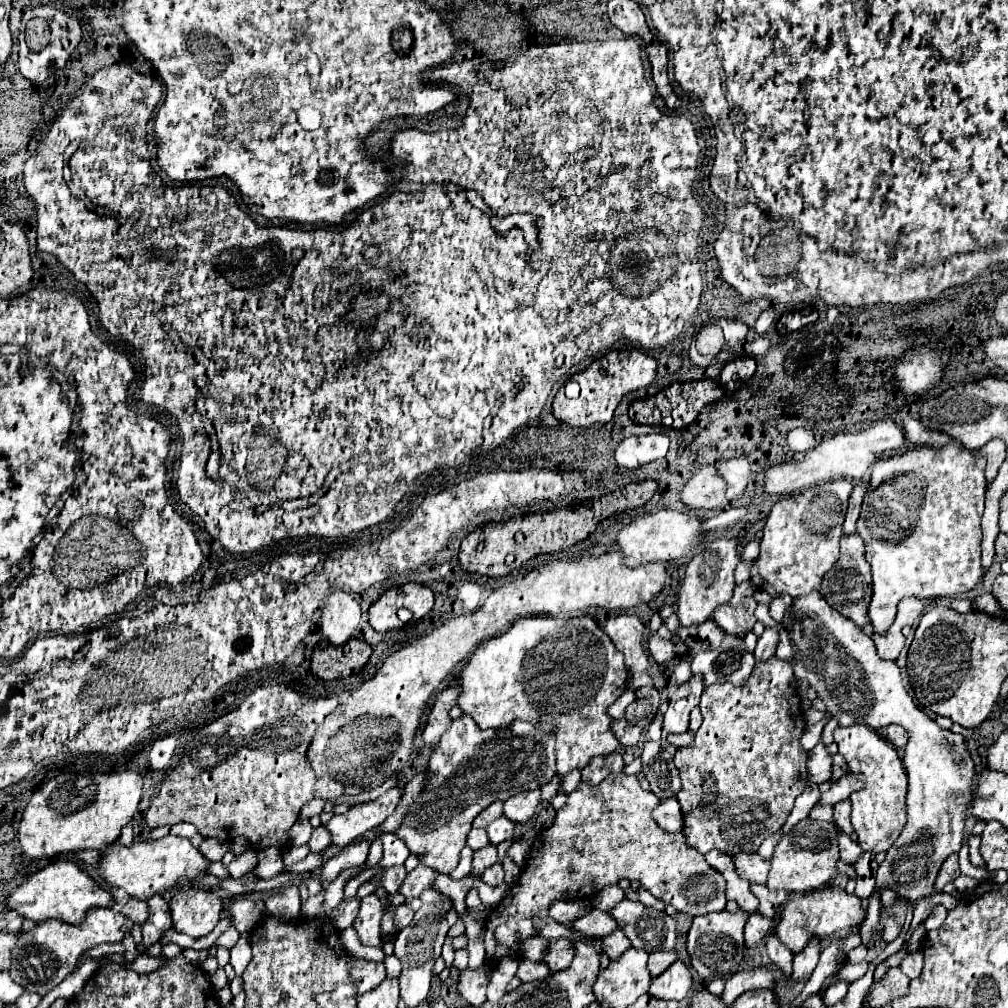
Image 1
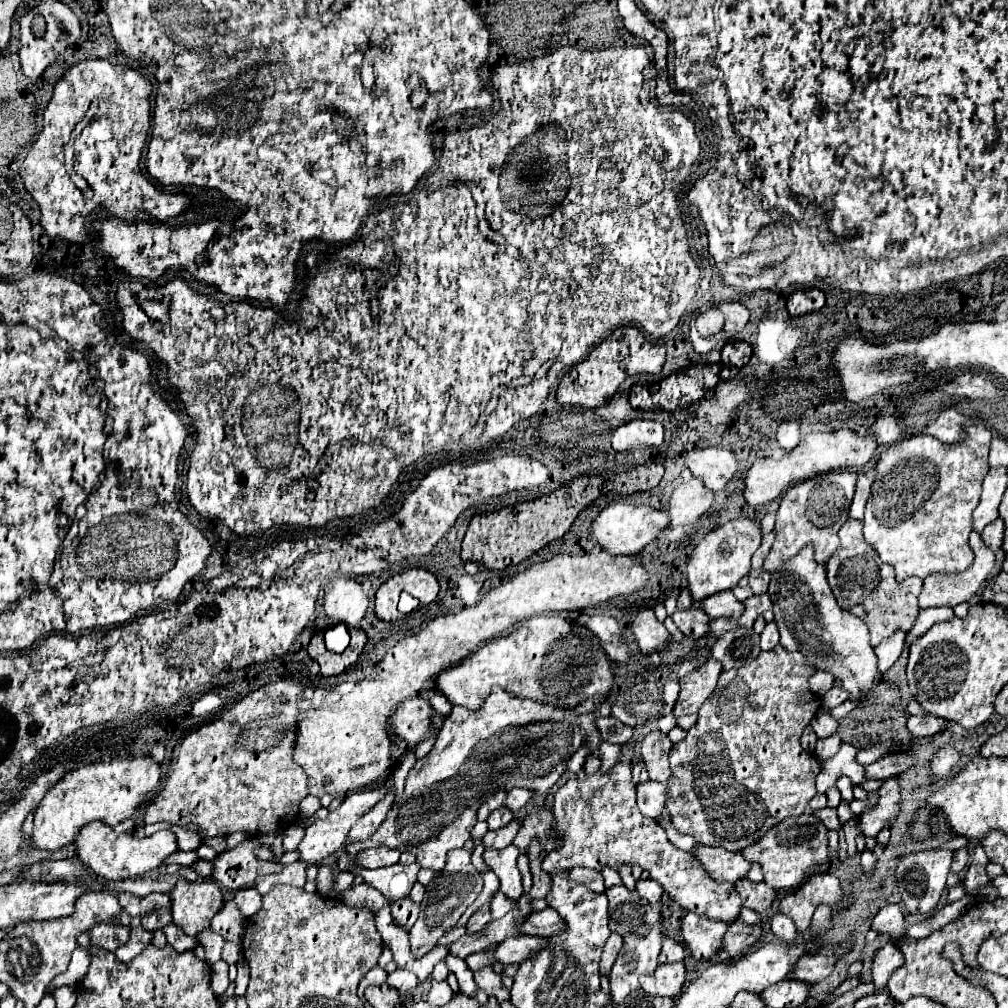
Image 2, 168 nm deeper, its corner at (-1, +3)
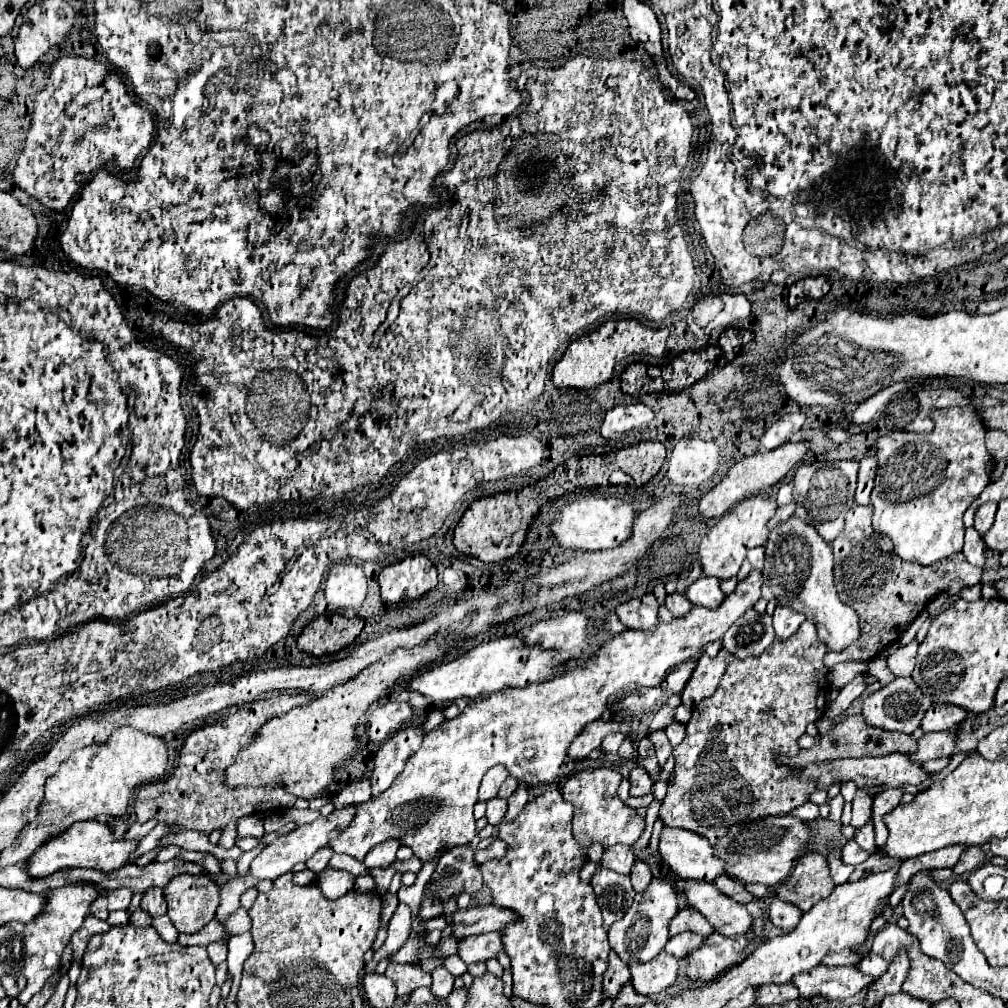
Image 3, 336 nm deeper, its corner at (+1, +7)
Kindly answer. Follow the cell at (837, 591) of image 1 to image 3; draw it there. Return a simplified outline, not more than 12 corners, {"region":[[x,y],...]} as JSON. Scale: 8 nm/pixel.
{"region":[[853,506],[831,544],[839,598],[861,638],[837,662],[877,656],[937,594],[983,568],[961,552],[899,560]]}

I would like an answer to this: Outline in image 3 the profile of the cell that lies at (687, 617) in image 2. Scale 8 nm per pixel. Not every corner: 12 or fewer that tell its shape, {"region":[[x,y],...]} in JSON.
{"region":[[681,594],[667,596],[665,606],[677,616],[687,616],[691,604]]}

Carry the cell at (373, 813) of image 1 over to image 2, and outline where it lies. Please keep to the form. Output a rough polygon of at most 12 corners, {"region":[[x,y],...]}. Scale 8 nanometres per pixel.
{"region":[[385,794],[347,796],[327,818],[305,828],[299,860],[319,864]]}

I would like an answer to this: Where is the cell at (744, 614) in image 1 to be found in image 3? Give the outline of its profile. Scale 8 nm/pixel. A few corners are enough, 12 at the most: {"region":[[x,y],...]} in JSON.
{"region":[[699,578],[685,596],[691,604],[717,608],[725,598],[715,578]]}

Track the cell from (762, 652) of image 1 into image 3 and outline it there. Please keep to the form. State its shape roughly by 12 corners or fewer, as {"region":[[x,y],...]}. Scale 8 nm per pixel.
{"region":[[777,606],[775,636],[787,640],[801,624],[803,614]]}

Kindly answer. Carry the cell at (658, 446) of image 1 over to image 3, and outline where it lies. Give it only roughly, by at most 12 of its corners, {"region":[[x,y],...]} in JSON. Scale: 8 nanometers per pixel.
{"region":[[645,404],[615,406],[607,412],[601,436],[611,438],[653,420]]}

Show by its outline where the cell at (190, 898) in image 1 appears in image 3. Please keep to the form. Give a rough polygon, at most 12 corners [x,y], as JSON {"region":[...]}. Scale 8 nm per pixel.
{"region":[[179,874],[165,888],[167,916],[181,934],[215,918],[219,886]]}

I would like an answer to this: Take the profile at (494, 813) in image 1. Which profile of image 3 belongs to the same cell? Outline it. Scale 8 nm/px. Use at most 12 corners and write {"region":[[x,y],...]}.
{"region":[[493,766],[481,782],[479,802],[487,804],[507,778],[503,766]]}

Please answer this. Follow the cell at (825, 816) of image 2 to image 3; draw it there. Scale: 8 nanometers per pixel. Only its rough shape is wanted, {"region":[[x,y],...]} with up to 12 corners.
{"region":[[813,802],[793,808],[789,814],[813,822],[819,816],[819,806]]}

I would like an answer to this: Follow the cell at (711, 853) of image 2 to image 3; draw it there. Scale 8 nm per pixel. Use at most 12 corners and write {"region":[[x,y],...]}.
{"region":[[663,828],[659,852],[681,878],[727,874],[709,840]]}

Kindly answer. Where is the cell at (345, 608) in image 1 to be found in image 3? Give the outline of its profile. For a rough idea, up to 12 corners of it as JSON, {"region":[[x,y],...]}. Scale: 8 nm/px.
{"region":[[333,564],[327,604],[353,616],[365,602],[367,580],[357,564]]}

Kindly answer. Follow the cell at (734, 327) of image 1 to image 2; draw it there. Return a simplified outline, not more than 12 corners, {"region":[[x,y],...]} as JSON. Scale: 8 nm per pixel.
{"region":[[740,302],[722,303],[717,308],[735,332],[749,321],[750,311]]}

